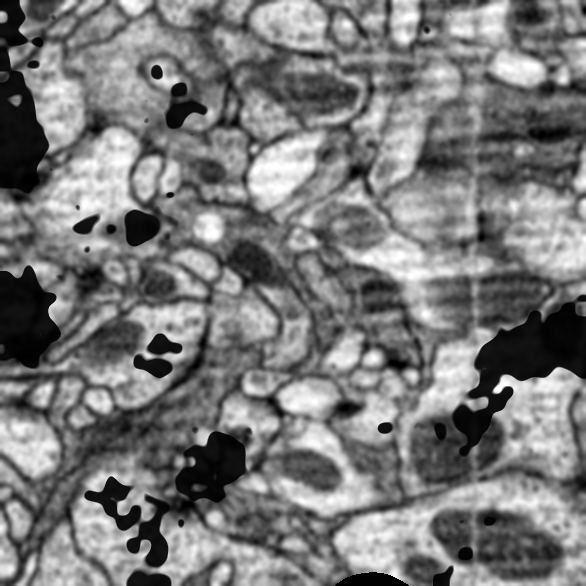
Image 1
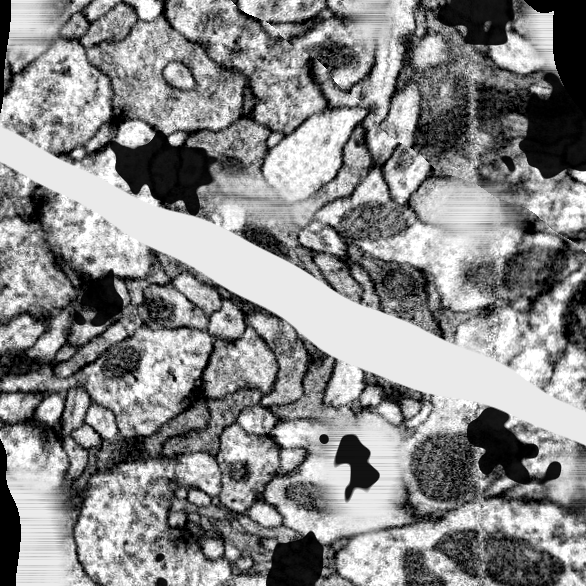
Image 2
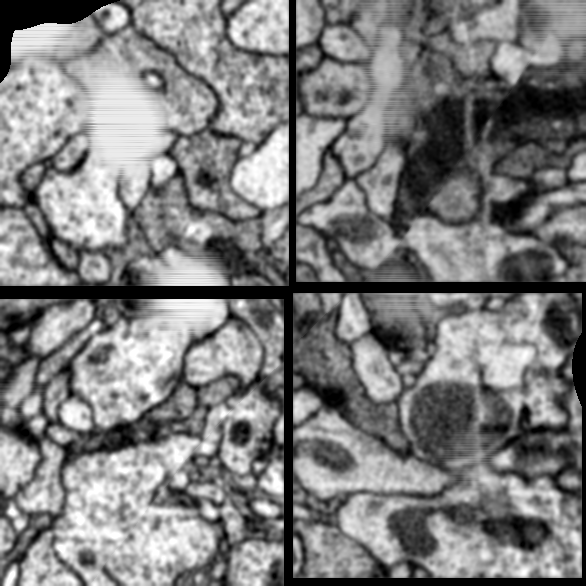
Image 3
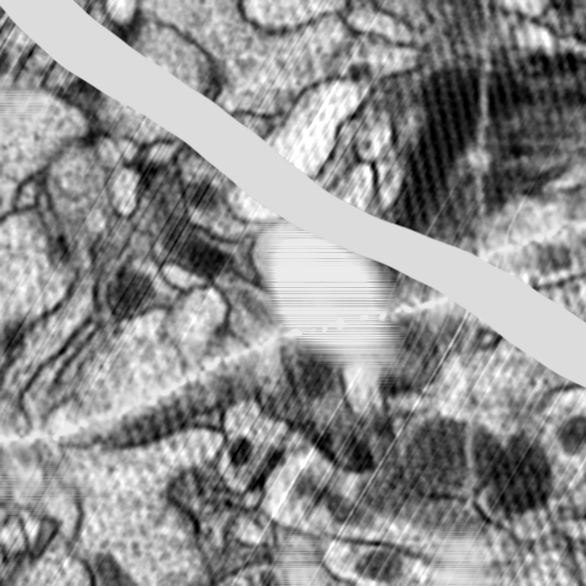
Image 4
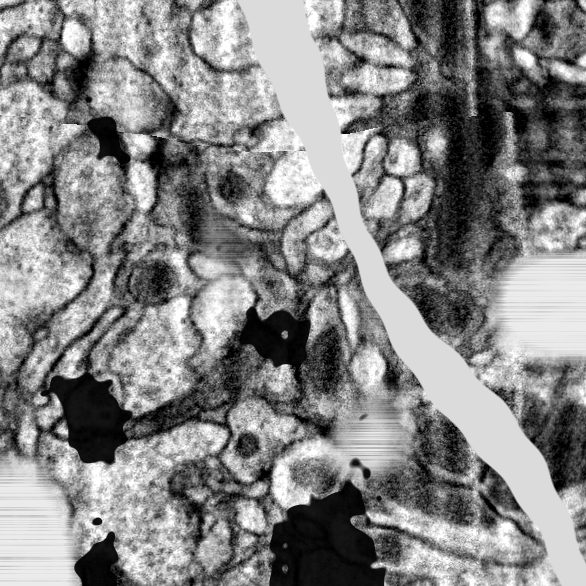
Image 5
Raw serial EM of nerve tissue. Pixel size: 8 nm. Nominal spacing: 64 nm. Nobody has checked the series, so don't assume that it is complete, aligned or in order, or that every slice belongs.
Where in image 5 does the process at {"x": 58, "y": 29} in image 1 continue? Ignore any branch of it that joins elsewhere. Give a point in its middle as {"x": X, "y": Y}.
{"x": 9, "y": 72}

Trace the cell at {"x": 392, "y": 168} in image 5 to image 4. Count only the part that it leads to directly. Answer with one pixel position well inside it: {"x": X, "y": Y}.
{"x": 376, "y": 124}

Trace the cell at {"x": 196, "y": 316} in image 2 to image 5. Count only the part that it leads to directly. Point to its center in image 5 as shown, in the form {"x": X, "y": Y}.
{"x": 163, "y": 273}

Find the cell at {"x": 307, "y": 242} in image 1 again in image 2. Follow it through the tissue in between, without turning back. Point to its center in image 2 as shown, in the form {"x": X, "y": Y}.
{"x": 319, "y": 238}

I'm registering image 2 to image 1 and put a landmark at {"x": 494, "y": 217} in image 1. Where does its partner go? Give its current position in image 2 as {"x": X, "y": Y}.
{"x": 496, "y": 181}

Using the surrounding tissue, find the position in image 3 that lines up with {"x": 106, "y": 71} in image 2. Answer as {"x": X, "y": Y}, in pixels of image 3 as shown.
{"x": 77, "y": 79}

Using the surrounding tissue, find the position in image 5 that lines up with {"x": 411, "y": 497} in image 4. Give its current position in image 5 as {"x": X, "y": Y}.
{"x": 420, "y": 484}

